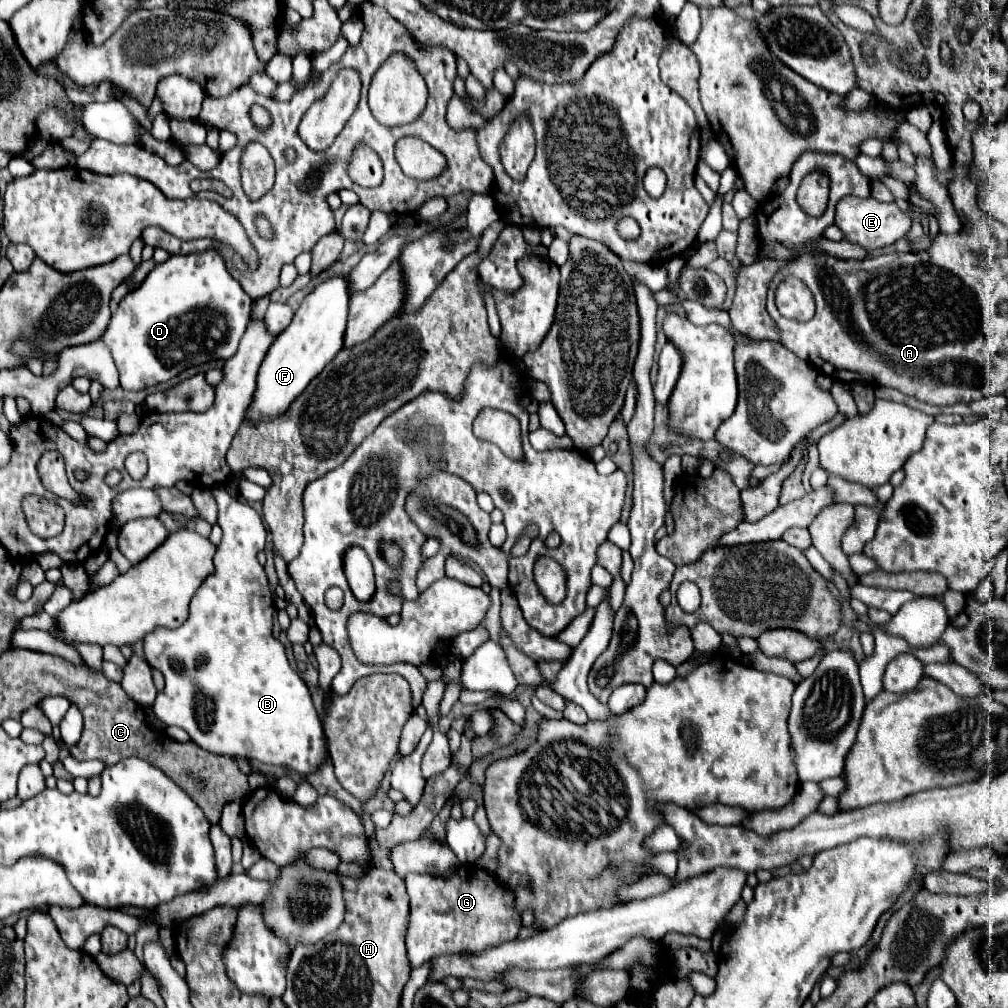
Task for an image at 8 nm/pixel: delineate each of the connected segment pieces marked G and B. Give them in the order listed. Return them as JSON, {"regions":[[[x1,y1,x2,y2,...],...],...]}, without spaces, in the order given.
{"regions":[[[459,864,447,878,407,874,405,884,411,898,411,924,407,934,407,958,411,968,441,954,473,954,515,940,523,928,521,914,515,908,515,894,493,874,475,864]],[[215,486,211,488,217,504,219,504,219,520,217,524,221,526,223,530,223,538,217,546,217,554,215,554,215,574,211,574,203,586,197,590,195,598,191,600,191,616,185,624,181,624,179,628,175,630,169,630,169,628,155,628,153,632,149,632,145,638,143,638,143,652,145,652,145,660,151,668,157,668,163,678,165,678,165,690,161,694,157,694,157,700,153,702,153,714,155,718,161,720,161,724,165,726,179,726,183,728,191,740,195,744,199,744,199,748,215,754,215,756,229,756,229,758,247,758,247,760,259,760,259,762,265,762,265,764,273,764,273,766,285,766,287,770,293,770,301,776,305,774,311,774,315,772,325,754,327,754,327,740,325,740,325,734,323,734,323,728,321,728,321,722,317,718,317,712,313,708,313,702,311,702,311,694,305,686,305,682,301,680,301,676,289,666,289,660,287,660,287,654,285,654,285,648,283,644,271,634,273,630,273,600,271,600,271,592,269,592,269,586,267,586,267,576,265,576,265,570,263,566,257,562,257,552,263,550,265,546,265,524,261,520,261,516,251,508,247,506,247,502,243,500,233,500,225,486]]]}

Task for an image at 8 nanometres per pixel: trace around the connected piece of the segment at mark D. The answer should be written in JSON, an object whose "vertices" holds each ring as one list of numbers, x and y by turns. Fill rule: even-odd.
{"vertices":[[217,250,193,252,185,256,171,256,167,262,157,264,145,282,129,292,113,314,103,342,109,346,115,366,125,390,145,390,175,378,179,372,211,362,229,360,239,346,239,340,249,324,253,300,243,292,241,284,227,272,223,256]]}

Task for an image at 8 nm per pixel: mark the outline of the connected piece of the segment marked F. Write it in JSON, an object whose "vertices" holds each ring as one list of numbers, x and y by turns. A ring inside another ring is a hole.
{"vertices":[[335,276,319,286,301,302,289,328,285,328,269,348,257,376,257,390,245,412,247,420,269,420,281,416,287,406,307,388,307,384,335,358,343,348,349,312,349,278]]}

